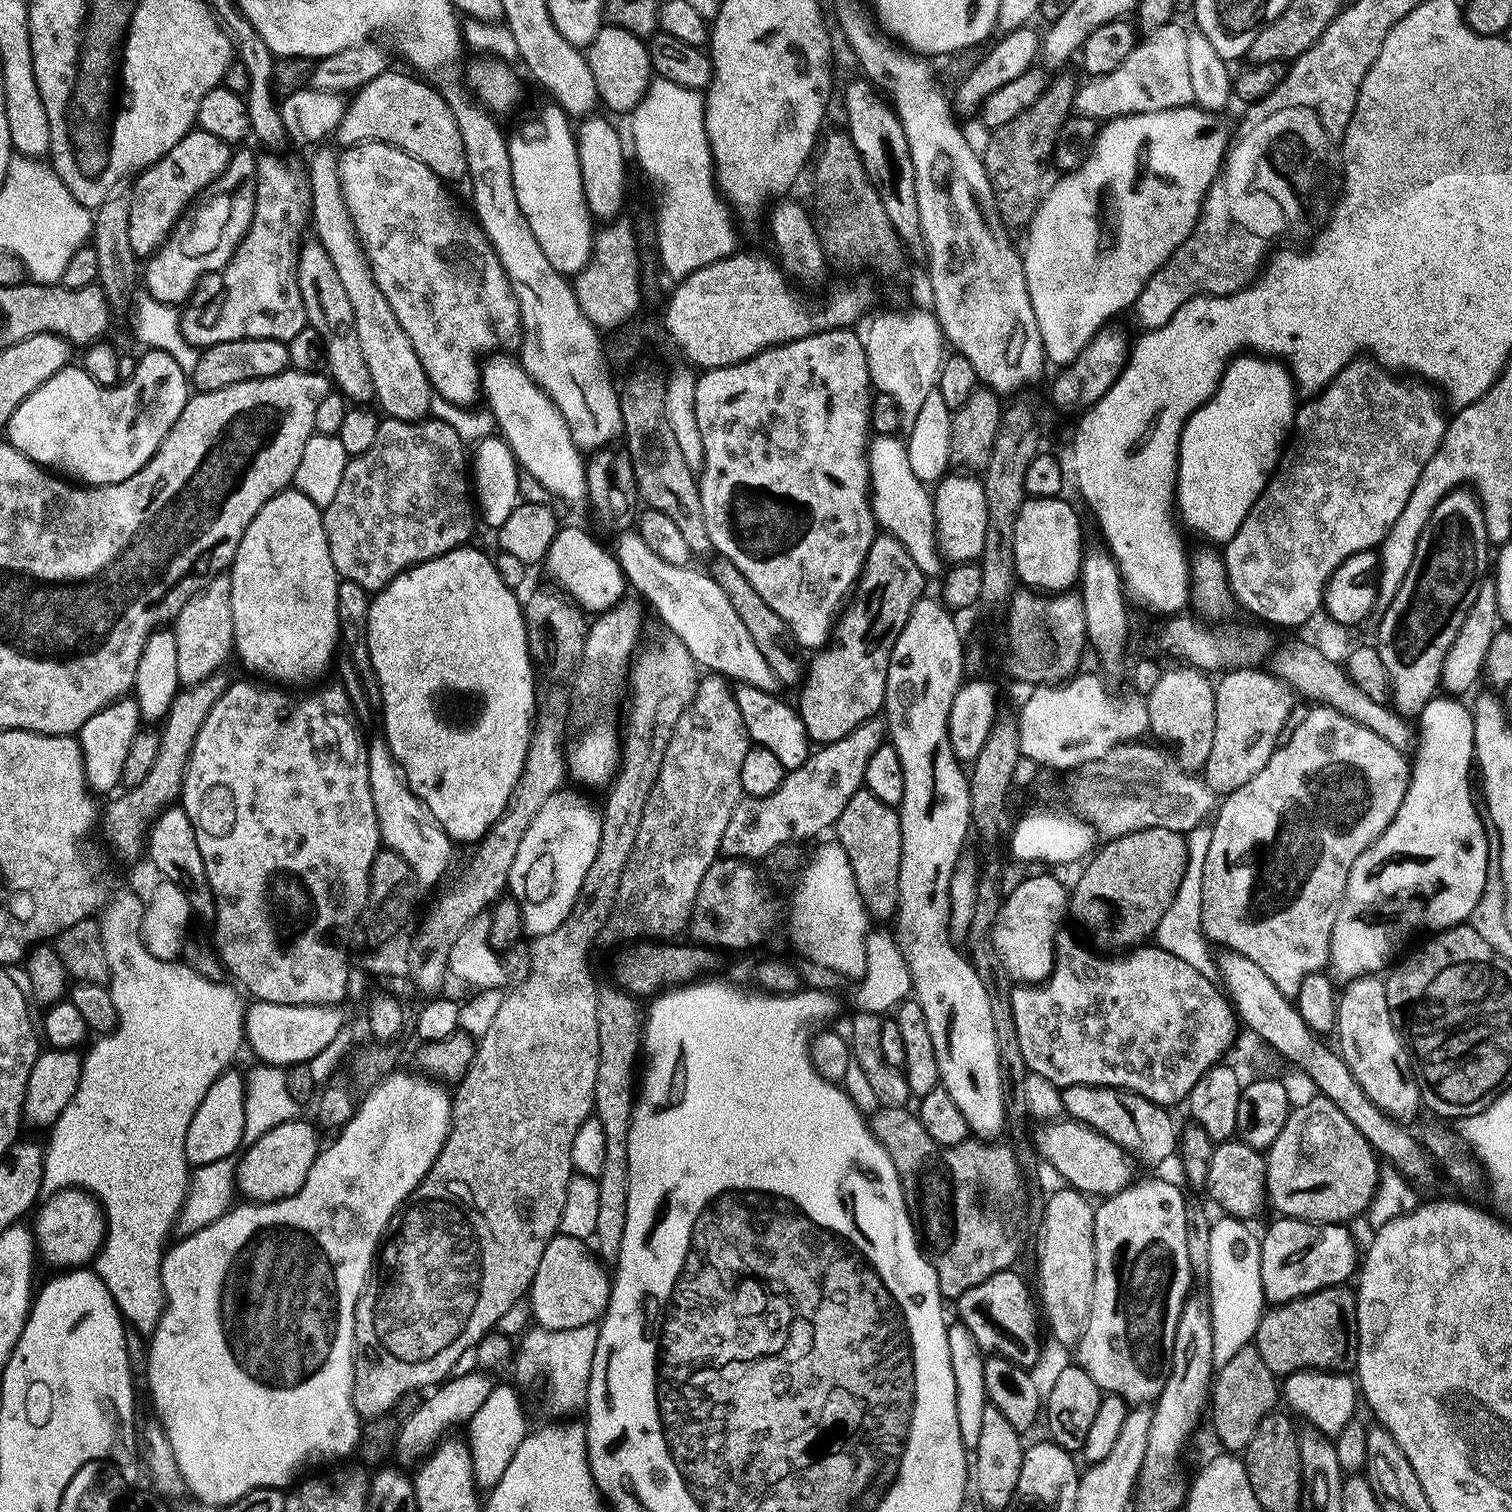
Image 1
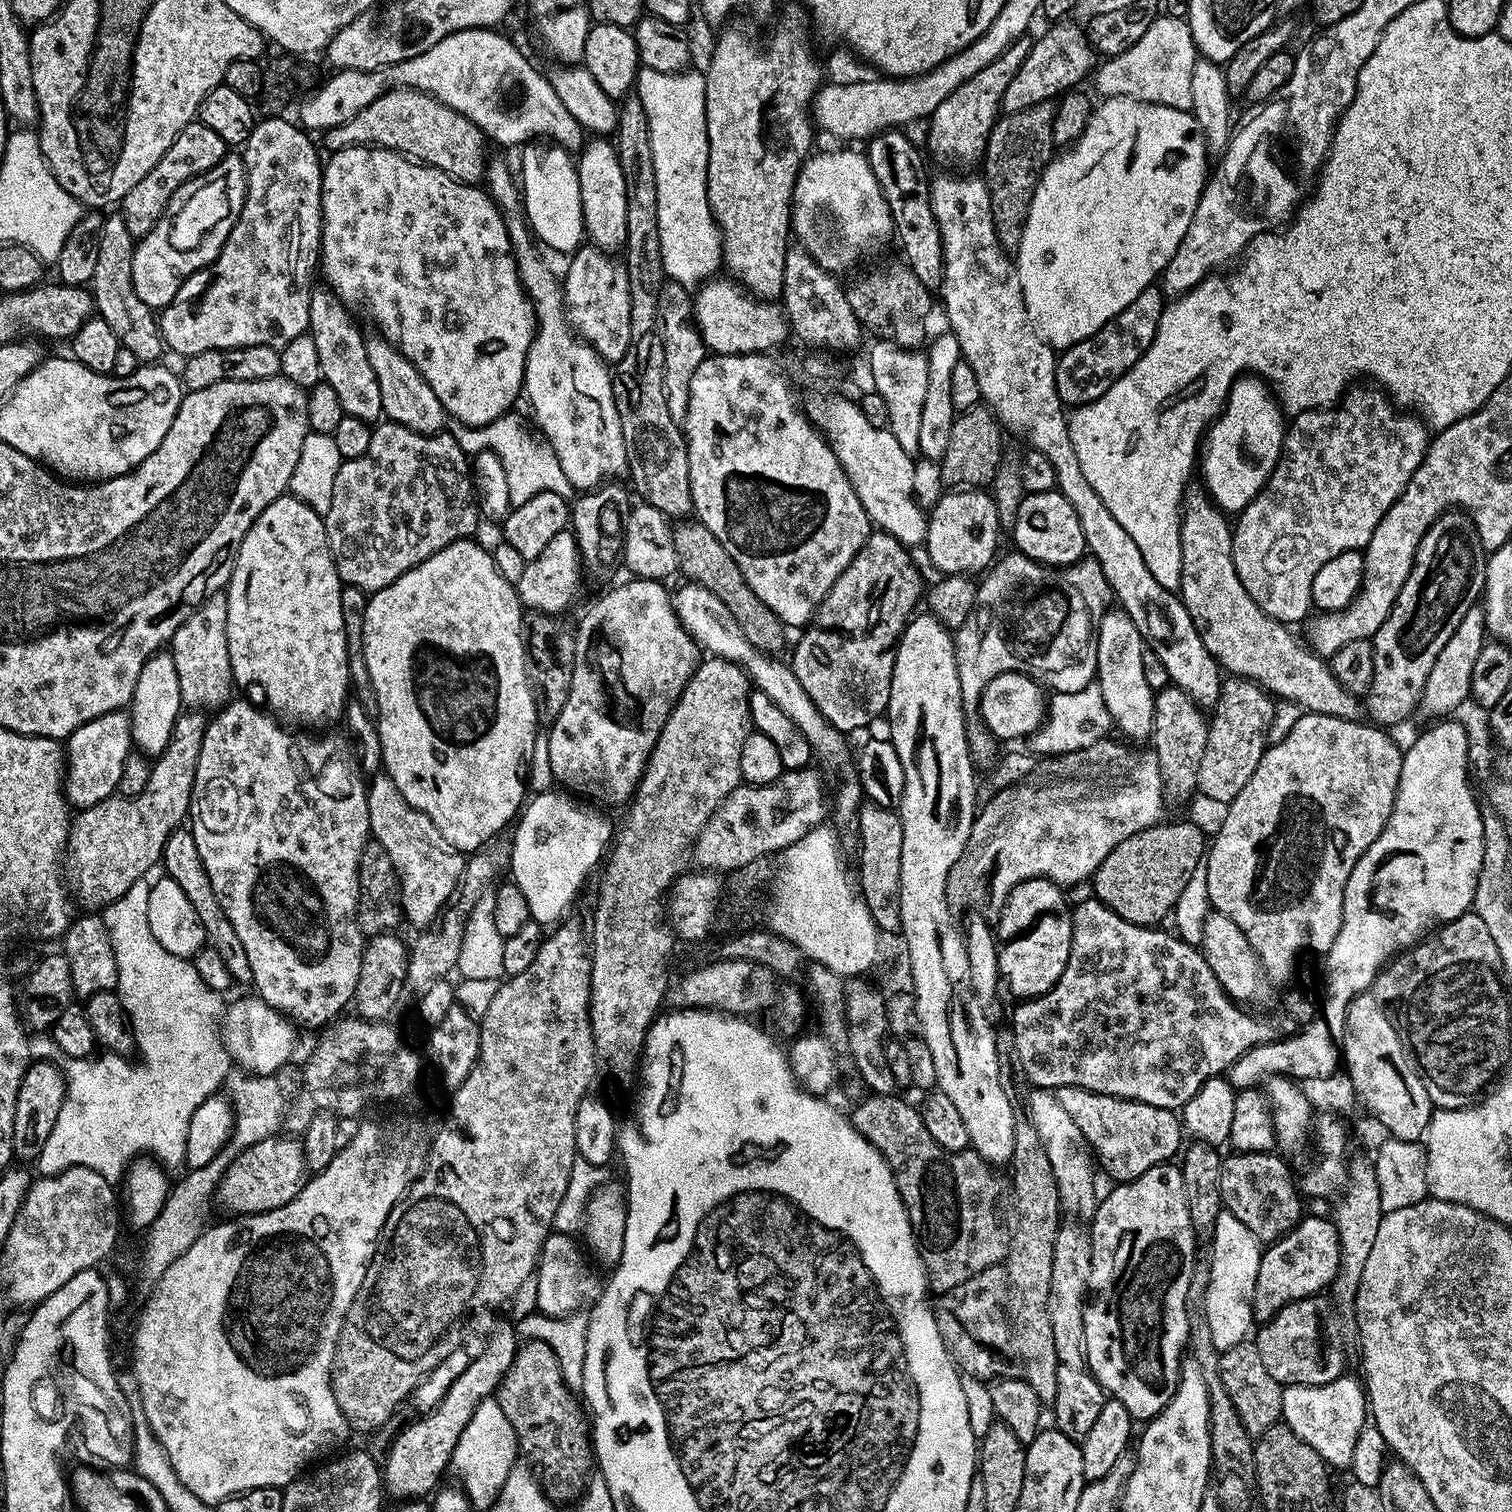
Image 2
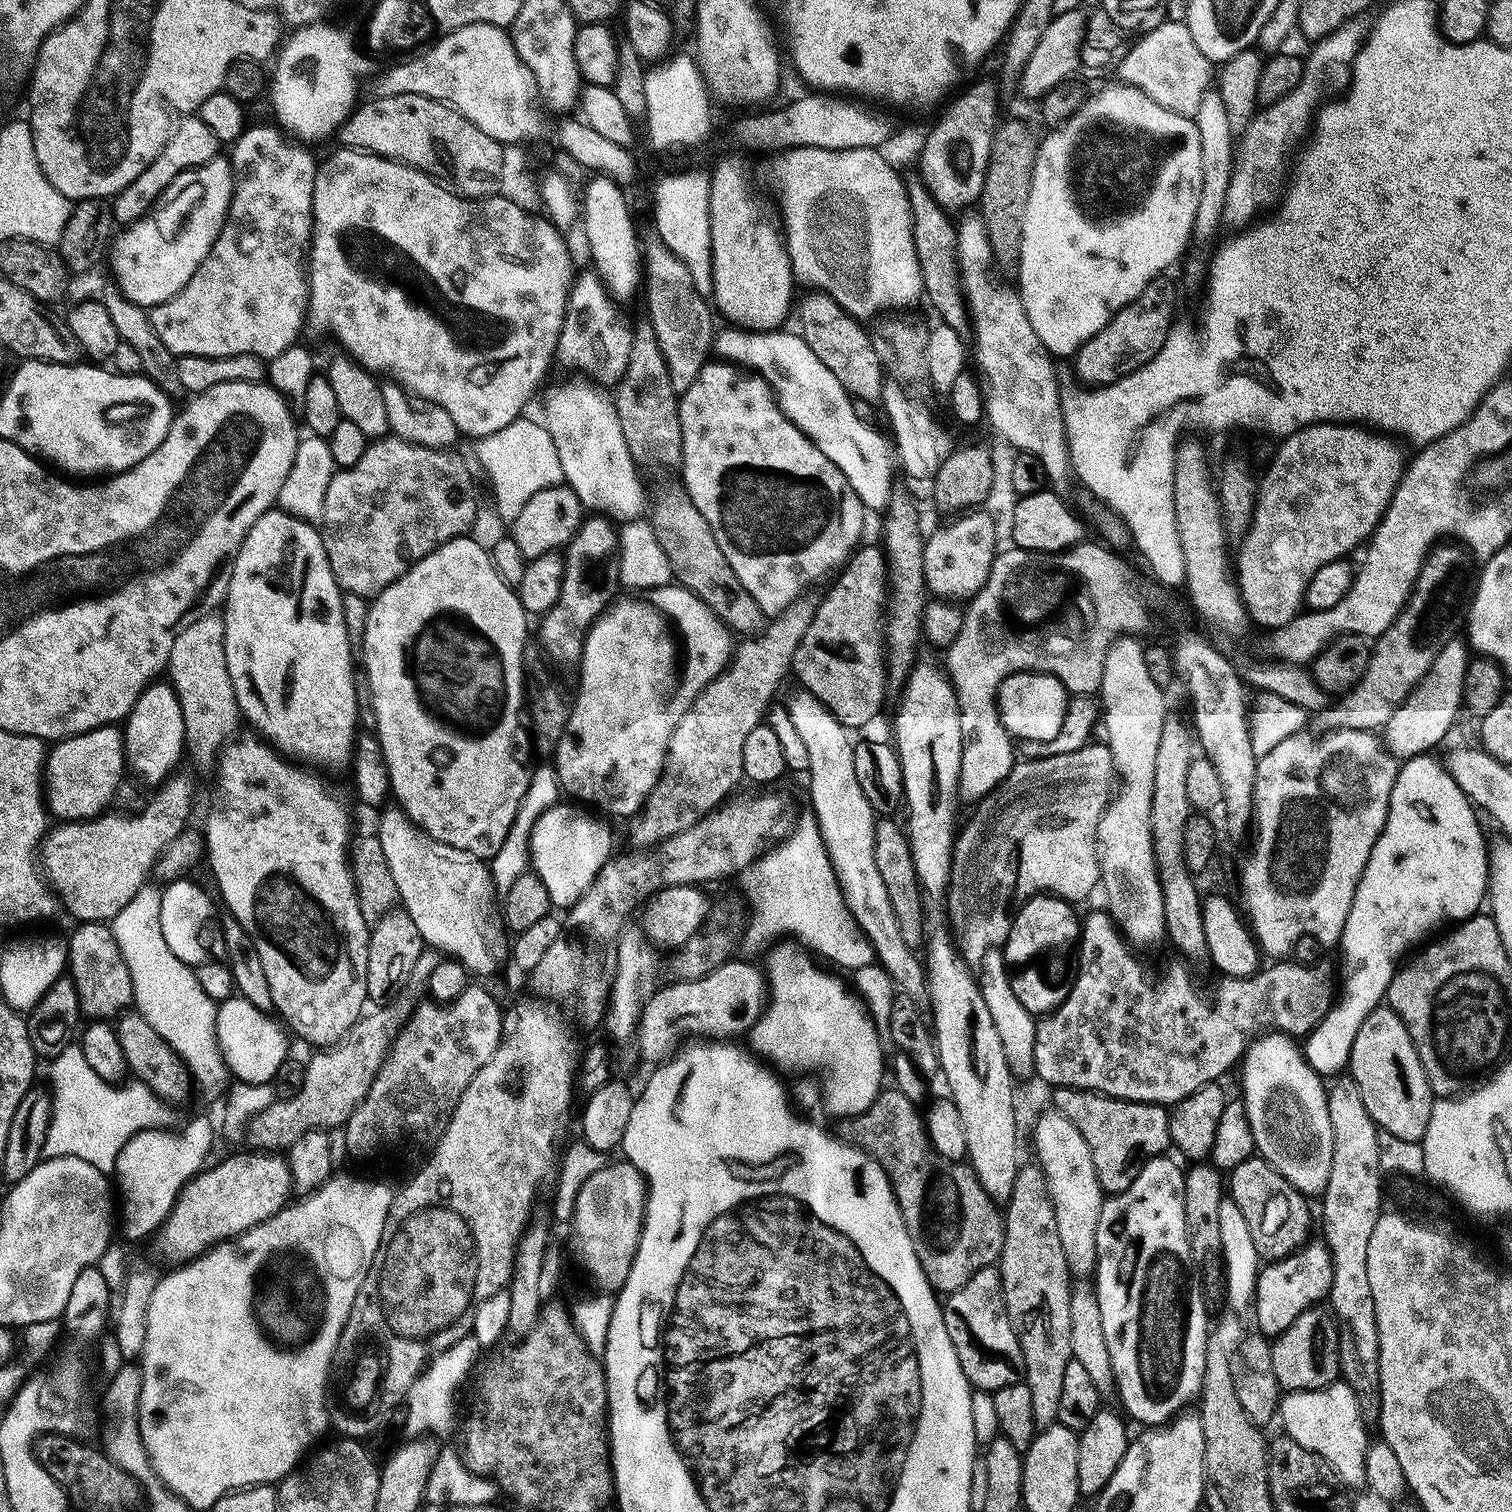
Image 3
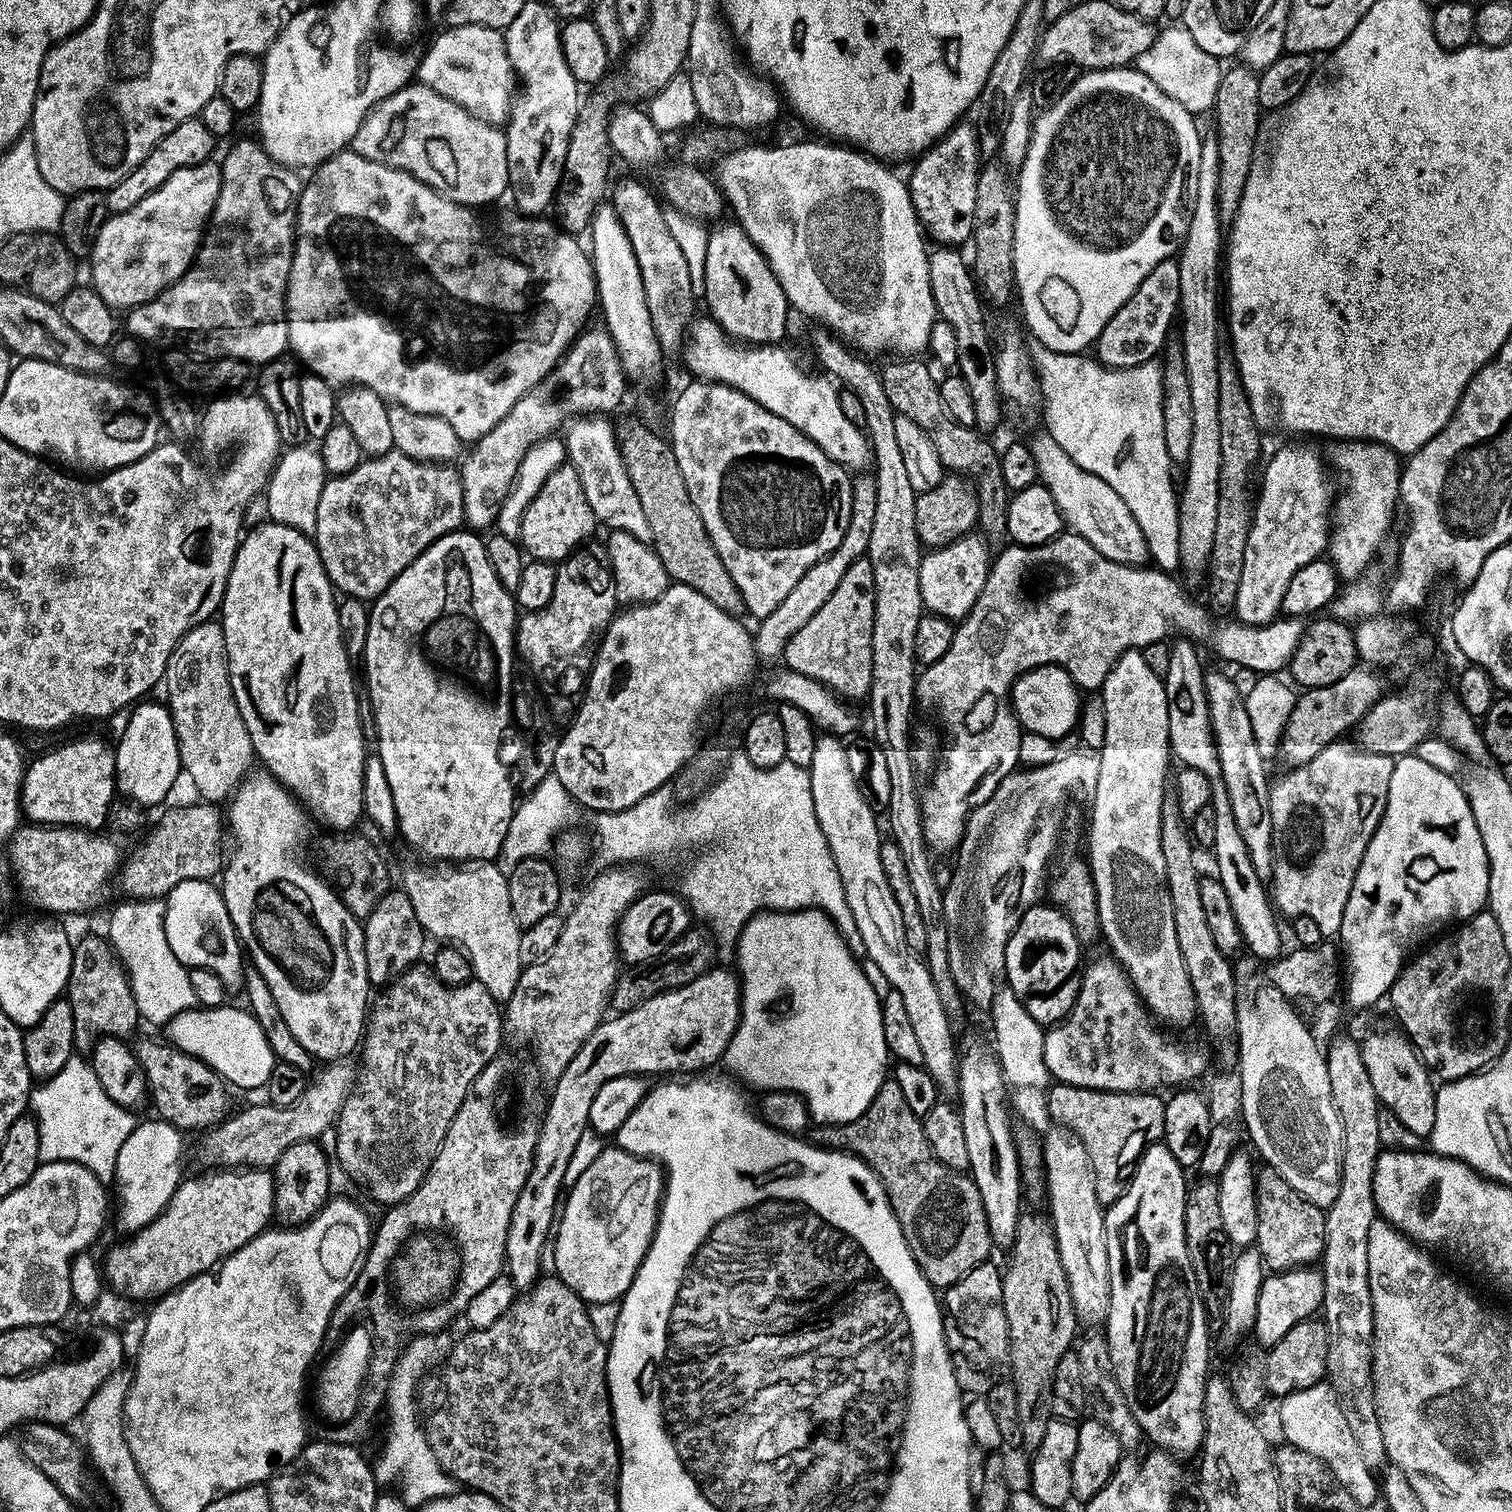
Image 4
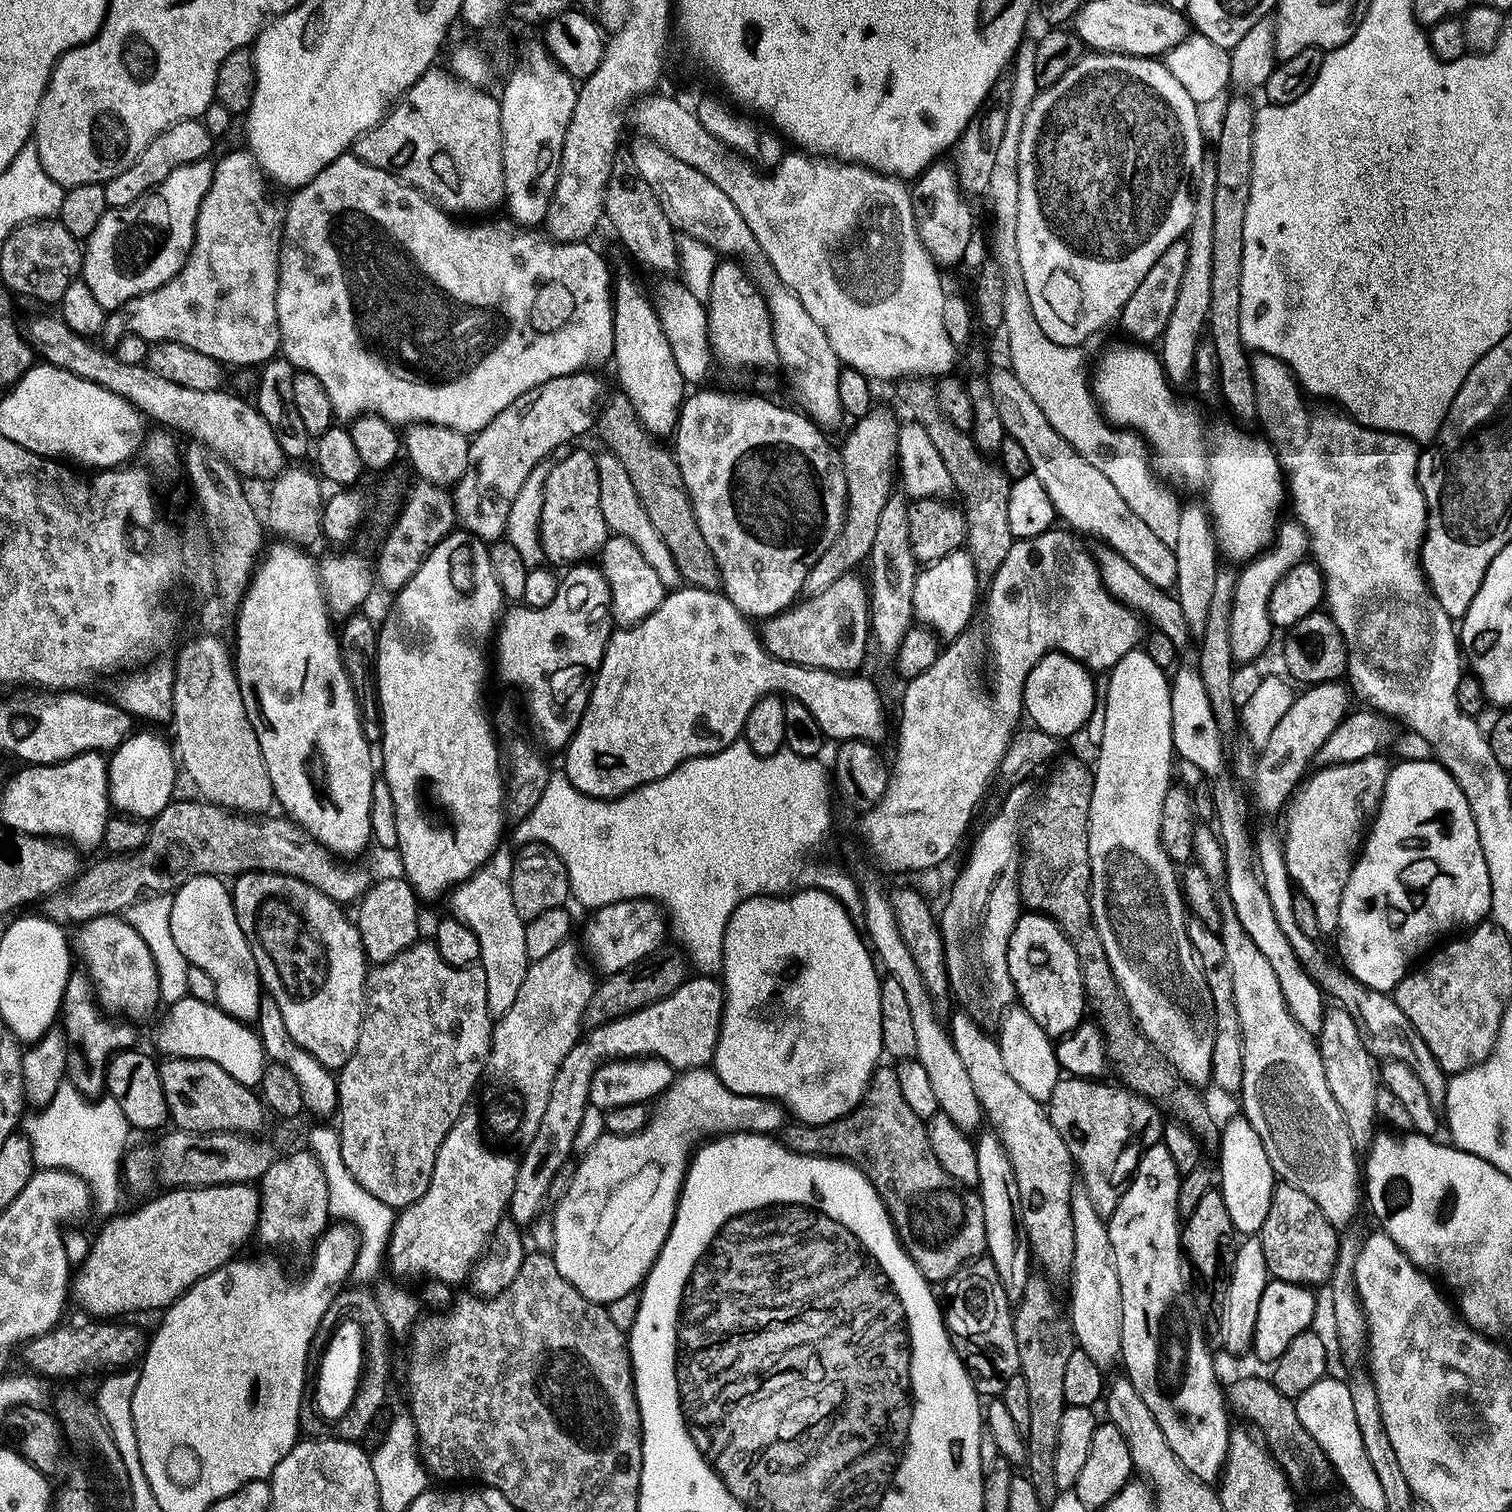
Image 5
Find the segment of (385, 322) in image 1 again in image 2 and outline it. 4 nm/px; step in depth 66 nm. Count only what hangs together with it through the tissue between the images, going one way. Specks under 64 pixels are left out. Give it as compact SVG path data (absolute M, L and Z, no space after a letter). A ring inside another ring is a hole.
M383 338L367 341L370 354L370 366L374 366L374 374L378 374L378 386L382 390L382 406L384 416L393 424L401 424L418 434L435 436L445 431L446 413L438 394L422 378L422 374L400 352L399 347L389 344Z

